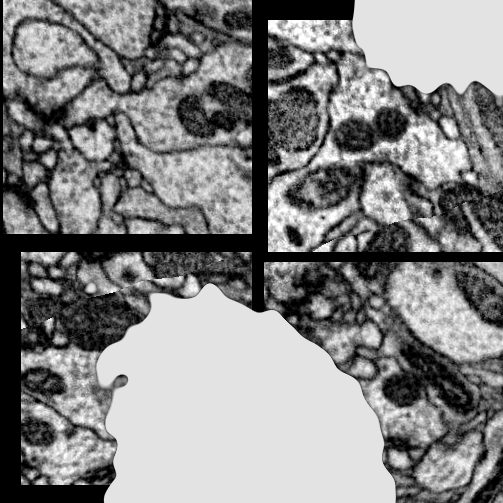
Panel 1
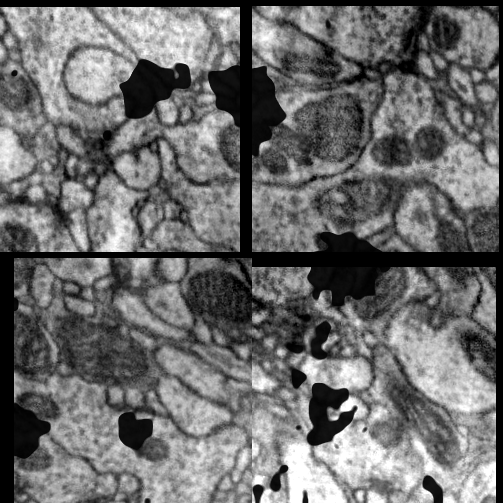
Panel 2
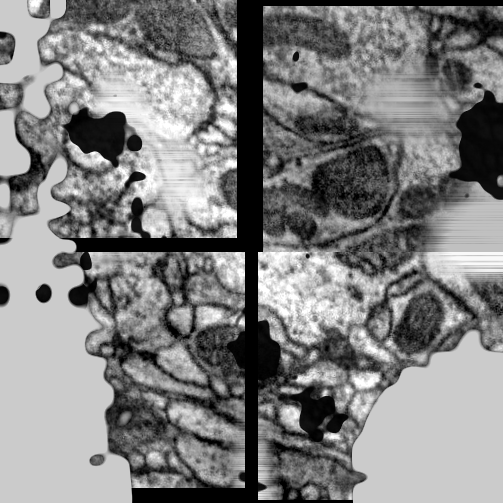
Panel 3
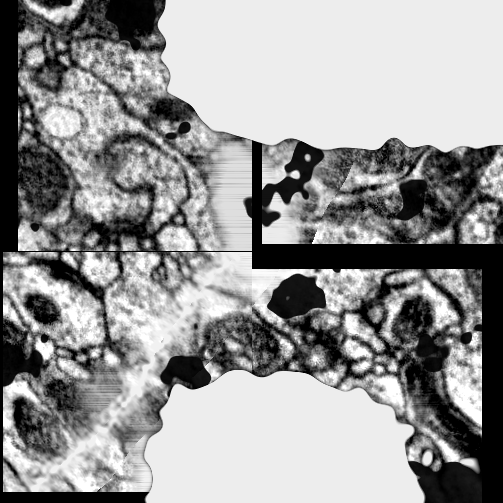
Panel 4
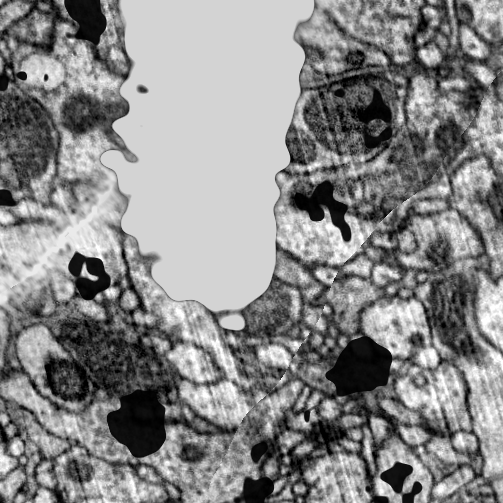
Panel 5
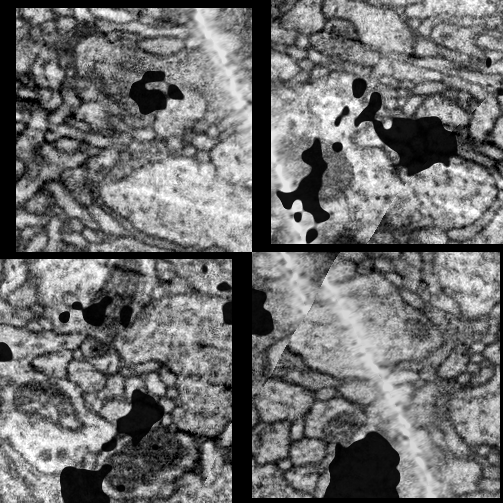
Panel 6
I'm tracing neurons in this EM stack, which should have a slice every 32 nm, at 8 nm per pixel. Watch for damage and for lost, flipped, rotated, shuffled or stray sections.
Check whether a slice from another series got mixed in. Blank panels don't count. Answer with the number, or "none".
6

